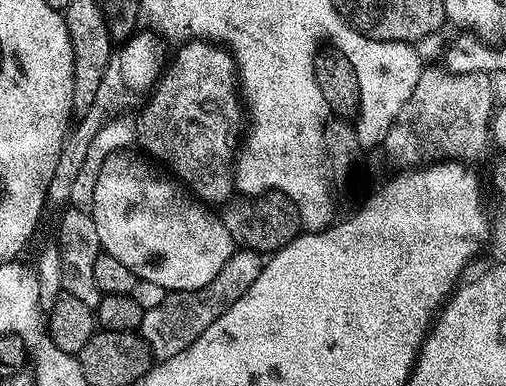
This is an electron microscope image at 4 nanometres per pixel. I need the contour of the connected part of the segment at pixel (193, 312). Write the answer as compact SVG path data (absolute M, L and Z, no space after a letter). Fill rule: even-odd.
M244 249L234 250L233 255L215 273L213 280L207 285L203 285L194 291L170 291L163 297L160 305L155 305L155 309L147 309L145 316L141 319L139 334L141 340L149 346L149 354L154 360L160 361L175 357L175 353L183 353L191 341L198 337L203 337L203 332L209 326L215 325L251 285L255 285L255 277L259 277L263 266L263 259L256 251L246 251Z

